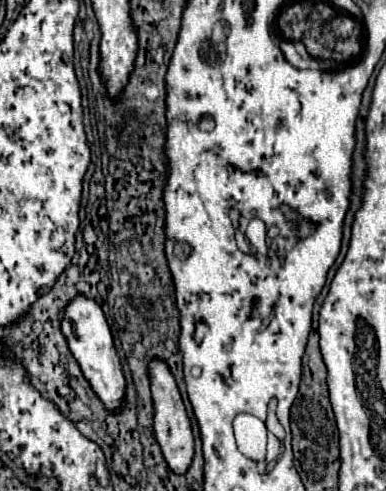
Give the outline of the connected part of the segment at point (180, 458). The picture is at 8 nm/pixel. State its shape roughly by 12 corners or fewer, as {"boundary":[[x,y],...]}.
{"boundary":[[149,361],[155,439],[175,473],[193,459],[193,433],[175,377]]}

